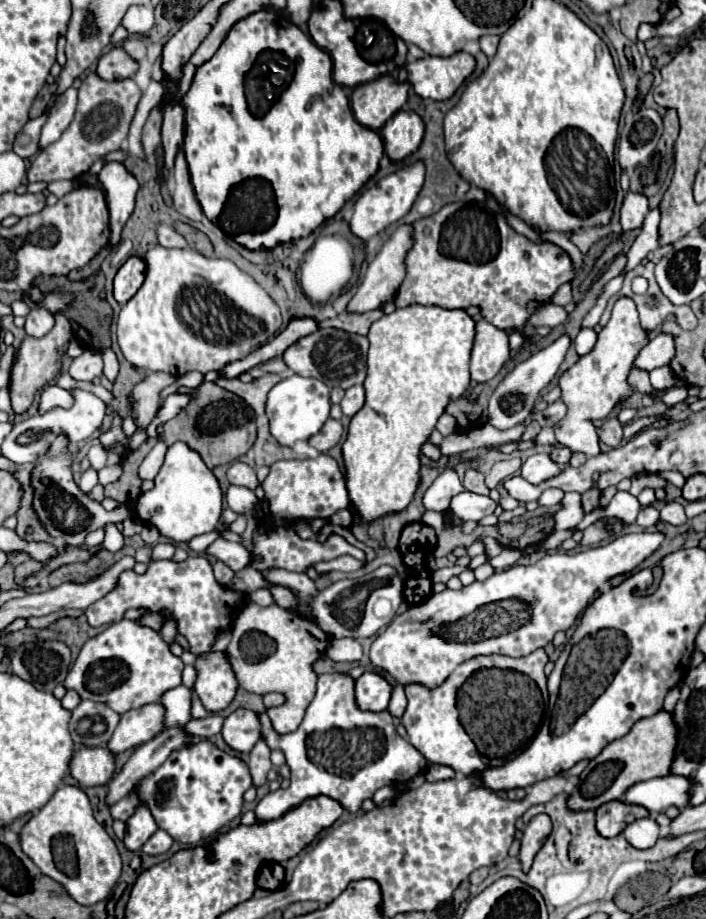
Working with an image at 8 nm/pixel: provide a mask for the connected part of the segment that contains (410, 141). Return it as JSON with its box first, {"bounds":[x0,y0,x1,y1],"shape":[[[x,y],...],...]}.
{"bounds":[380,111,424,161],"shape":[[[398,111],[380,129],[380,135],[388,159],[402,161],[420,147],[424,137],[424,123],[414,111]]]}

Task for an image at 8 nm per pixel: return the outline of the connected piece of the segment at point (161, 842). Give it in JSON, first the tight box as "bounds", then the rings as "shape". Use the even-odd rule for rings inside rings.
{"bounds":[142,829,174,855],"shape":[[[158,829],[158,831],[148,839],[148,843],[144,843],[142,851],[144,851],[146,855],[160,855],[160,853],[166,853],[166,851],[172,847],[172,843],[174,843],[174,839],[172,839],[166,831]]]}

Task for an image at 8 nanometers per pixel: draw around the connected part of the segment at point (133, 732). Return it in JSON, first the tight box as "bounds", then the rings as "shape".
{"bounds":[108,703,164,755],"shape":[[[150,703],[138,709],[132,709],[122,715],[112,739],[108,741],[108,751],[114,755],[120,755],[128,749],[138,747],[140,743],[146,743],[160,731],[160,723],[164,717],[164,707],[160,703]]]}

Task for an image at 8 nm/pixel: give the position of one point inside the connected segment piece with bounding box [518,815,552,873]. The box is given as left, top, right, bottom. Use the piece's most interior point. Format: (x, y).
(537, 831)

